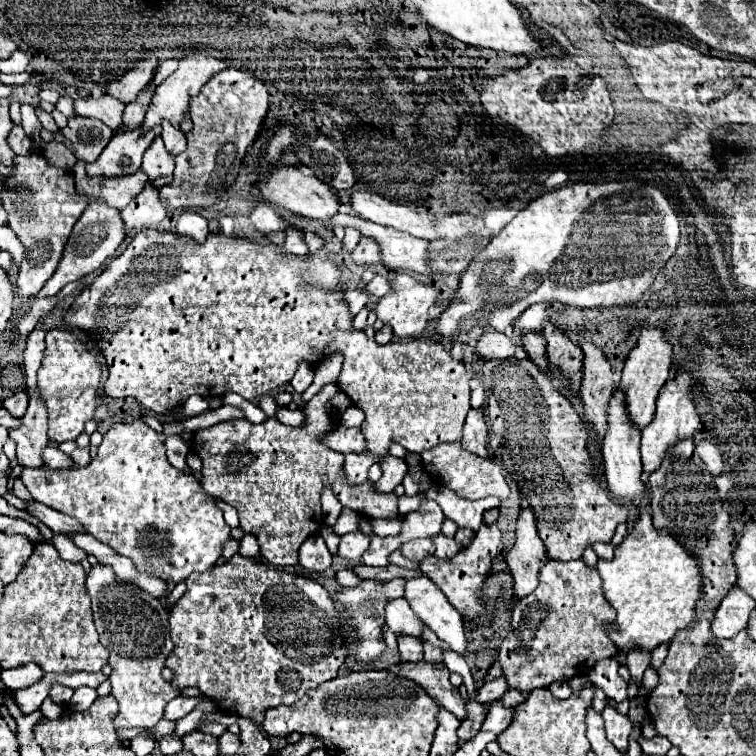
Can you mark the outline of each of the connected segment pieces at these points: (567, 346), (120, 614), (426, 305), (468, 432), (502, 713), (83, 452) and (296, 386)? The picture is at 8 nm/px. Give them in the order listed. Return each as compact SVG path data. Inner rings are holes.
M543 322L543 336L547 340L547 356L551 364L557 364L561 374L569 378L571 392L579 394L583 380L583 350L573 344L557 326Z
M97 564L87 574L87 592L93 604L95 626L99 632L99 640L109 650L109 664L113 668L111 694L119 702L119 712L113 718L115 730L121 728L153 728L161 718L169 700L179 696L163 676L161 668L165 666L165 658L173 650L173 642L169 638L169 622L167 610L159 598L149 592L121 582L111 566Z
M397 274L397 278L391 280L391 290L375 302L373 310L375 310L377 318L383 324L393 328L393 336L403 340L403 338L417 336L417 334L421 334L425 330L427 318L429 318L427 312L435 304L435 300L437 300L437 294L435 294L435 290L431 286L417 282L409 274Z
M469 410L463 426L463 448L485 458L487 456L487 424L481 410Z
M493 702L489 706L489 712L483 720L483 726L481 726L481 732L493 732L493 734L501 734L509 722L511 722L511 714L513 710L511 708L505 708L501 706L501 702Z
M89 446L83 449L76 448L74 452L71 454L71 457L76 466L78 467L86 466L91 461Z
M299 364L299 368L297 368L297 372L295 372L295 376L293 376L293 380L291 380L291 386L293 386L293 390L295 392L305 392L309 386L311 386L311 382L313 382L313 366L311 364Z

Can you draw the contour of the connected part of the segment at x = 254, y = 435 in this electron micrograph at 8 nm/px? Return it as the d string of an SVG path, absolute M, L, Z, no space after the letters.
M327 384L307 402L307 426L301 428L285 426L277 418L267 418L261 424L253 424L247 418L235 418L193 434L195 452L203 462L203 490L237 508L239 526L243 532L257 536L261 554L269 564L297 564L299 546L321 530L323 512L319 496L323 490L323 474L328 476L343 507L369 518L397 516L395 494L377 494L369 480L358 485L347 484L343 476L343 454L333 452L319 440L321 424L333 424L333 414L329 416L325 402L329 402L337 390L337 386Z

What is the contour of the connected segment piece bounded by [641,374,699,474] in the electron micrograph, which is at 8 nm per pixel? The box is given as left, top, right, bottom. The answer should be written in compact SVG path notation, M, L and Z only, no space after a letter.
M677 374L671 382L667 382L663 388L661 388L661 394L657 398L657 412L655 412L655 418L653 422L641 432L641 456L643 456L643 470L647 474L655 472L665 454L677 444L681 442L683 438L691 438L693 432L697 430L697 424L699 424L699 414L695 410L695 404L693 400L689 398L689 392L691 392L691 384L695 380L689 376L689 374Z

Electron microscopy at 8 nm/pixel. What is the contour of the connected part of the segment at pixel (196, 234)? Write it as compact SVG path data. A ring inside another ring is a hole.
M185 212L179 216L177 222L177 232L183 236L193 238L195 242L205 242L205 238L209 236L209 228L207 228L207 220L195 212Z

